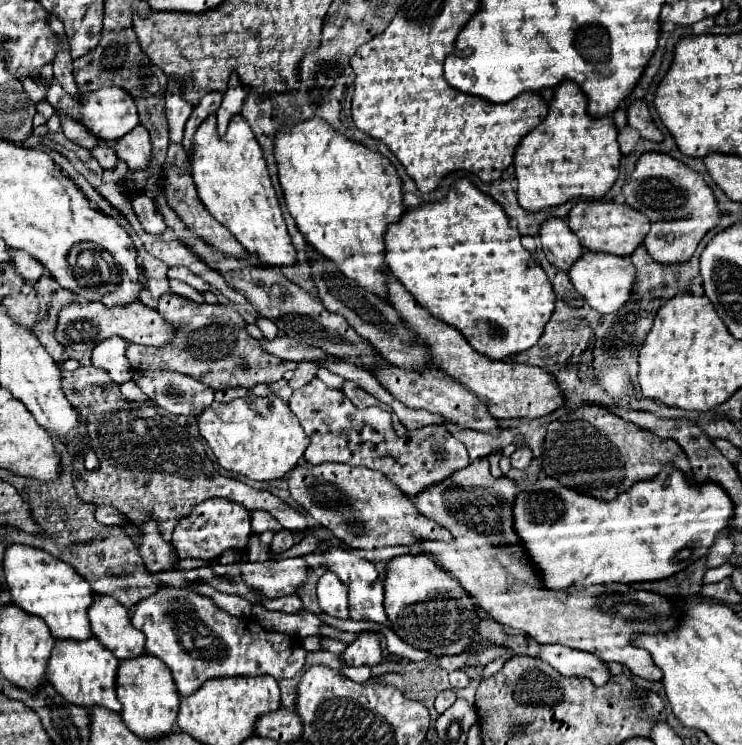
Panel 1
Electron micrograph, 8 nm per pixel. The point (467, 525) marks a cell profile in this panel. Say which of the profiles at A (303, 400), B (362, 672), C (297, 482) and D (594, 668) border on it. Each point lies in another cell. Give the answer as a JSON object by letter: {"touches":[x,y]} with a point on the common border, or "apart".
{"A":{"touches":[425,488]},"B":"apart","C":{"touches":[431,520]},"D":{"touches":[577,649]}}

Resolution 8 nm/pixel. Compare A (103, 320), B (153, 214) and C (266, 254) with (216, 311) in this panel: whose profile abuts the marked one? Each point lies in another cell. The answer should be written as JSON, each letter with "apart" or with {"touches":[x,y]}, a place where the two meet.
{"A":{"touches":[164,344]},"B":"apart","C":"apart"}

